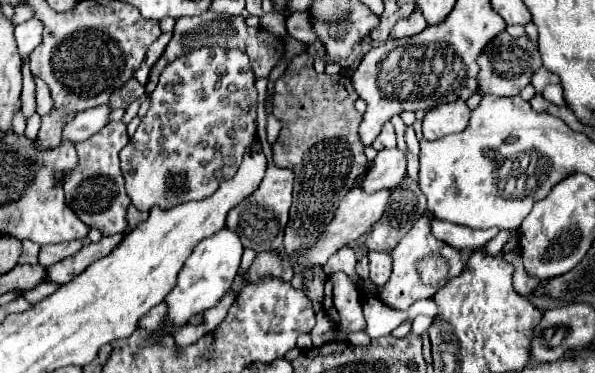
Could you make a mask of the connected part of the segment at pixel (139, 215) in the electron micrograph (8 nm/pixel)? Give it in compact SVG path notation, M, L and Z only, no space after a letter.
M132 204L128 206L128 214L126 214L126 220L128 220L128 226L130 228L136 228L140 222L144 222L148 218L148 214L146 212L140 212L140 210L136 210Z

